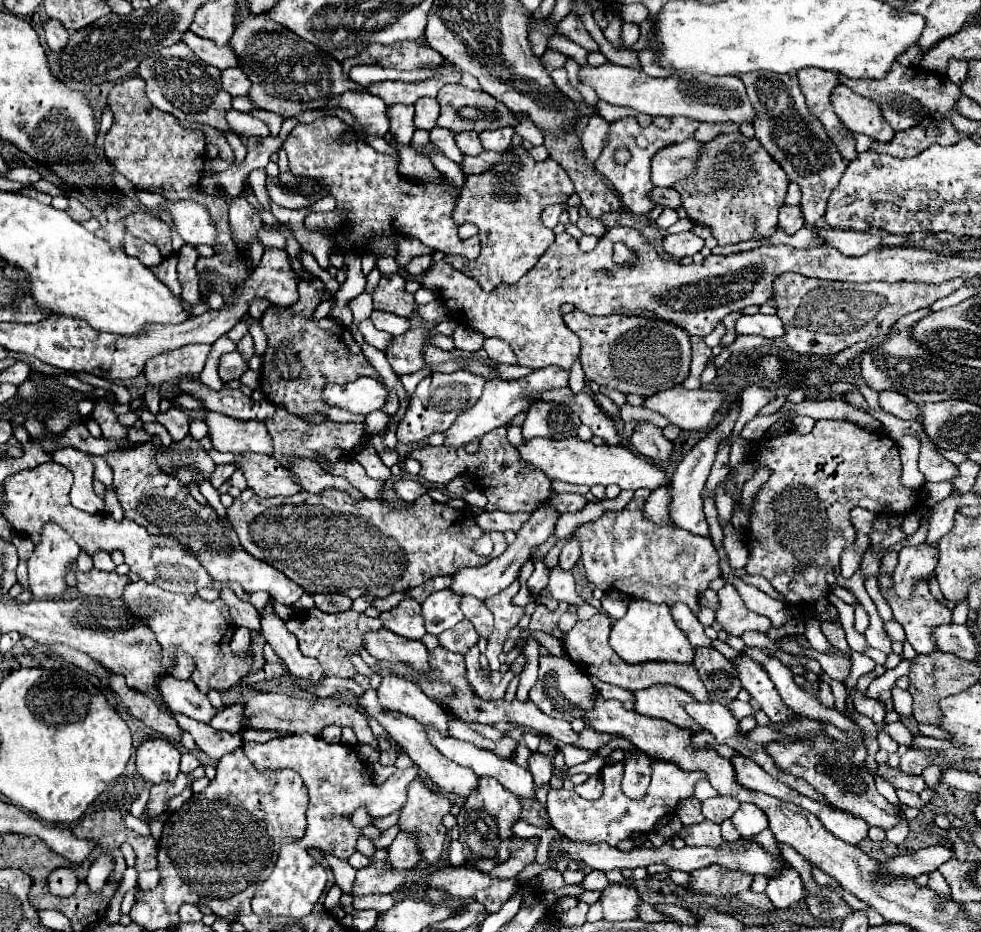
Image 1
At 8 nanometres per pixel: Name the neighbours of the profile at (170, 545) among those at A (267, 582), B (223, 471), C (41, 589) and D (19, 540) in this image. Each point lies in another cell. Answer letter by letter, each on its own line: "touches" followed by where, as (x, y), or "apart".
A: touches (176, 539)
B: apart
C: touches (65, 530)
D: touches (23, 533)

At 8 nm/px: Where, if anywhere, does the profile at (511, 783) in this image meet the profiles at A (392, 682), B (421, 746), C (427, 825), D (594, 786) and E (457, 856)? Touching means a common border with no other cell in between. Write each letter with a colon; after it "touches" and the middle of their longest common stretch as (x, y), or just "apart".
A: touches (436, 729)
B: touches (446, 756)
C: apart
D: apart
E: apart

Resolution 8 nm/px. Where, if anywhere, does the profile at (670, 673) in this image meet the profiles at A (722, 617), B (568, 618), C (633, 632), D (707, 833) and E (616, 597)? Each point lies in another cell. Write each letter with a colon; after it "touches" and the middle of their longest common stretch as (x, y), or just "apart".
A: apart
B: touches (570, 629)
C: touches (641, 661)
D: apart
E: touches (608, 615)

